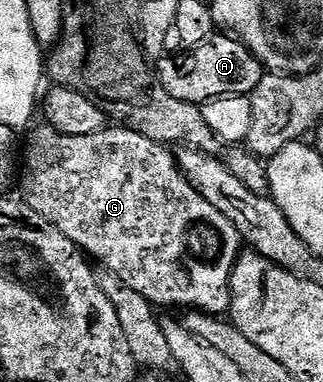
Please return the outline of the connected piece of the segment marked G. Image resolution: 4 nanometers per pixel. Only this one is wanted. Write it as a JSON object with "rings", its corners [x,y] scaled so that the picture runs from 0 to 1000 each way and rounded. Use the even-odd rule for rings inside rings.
{"rings":[[[152,330],[127,332],[115,346],[84,348],[87,380],[68,387],[68,521],[77,534],[192,602],[192,613],[204,613],[204,623],[217,623],[251,662],[269,665],[300,694],[322,691],[310,696],[378,728],[402,759],[440,770],[474,804],[563,801],[570,812],[632,814],[678,827],[715,809],[715,757],[697,741],[594,738],[591,707],[560,702],[554,686],[576,665],[582,607],[604,589],[638,586],[681,615],[697,673],[746,668],[746,618],[712,573],[638,529],[638,518],[625,518],[557,450],[542,406],[511,380],[399,340],[325,340],[266,359],[217,359]]]}

